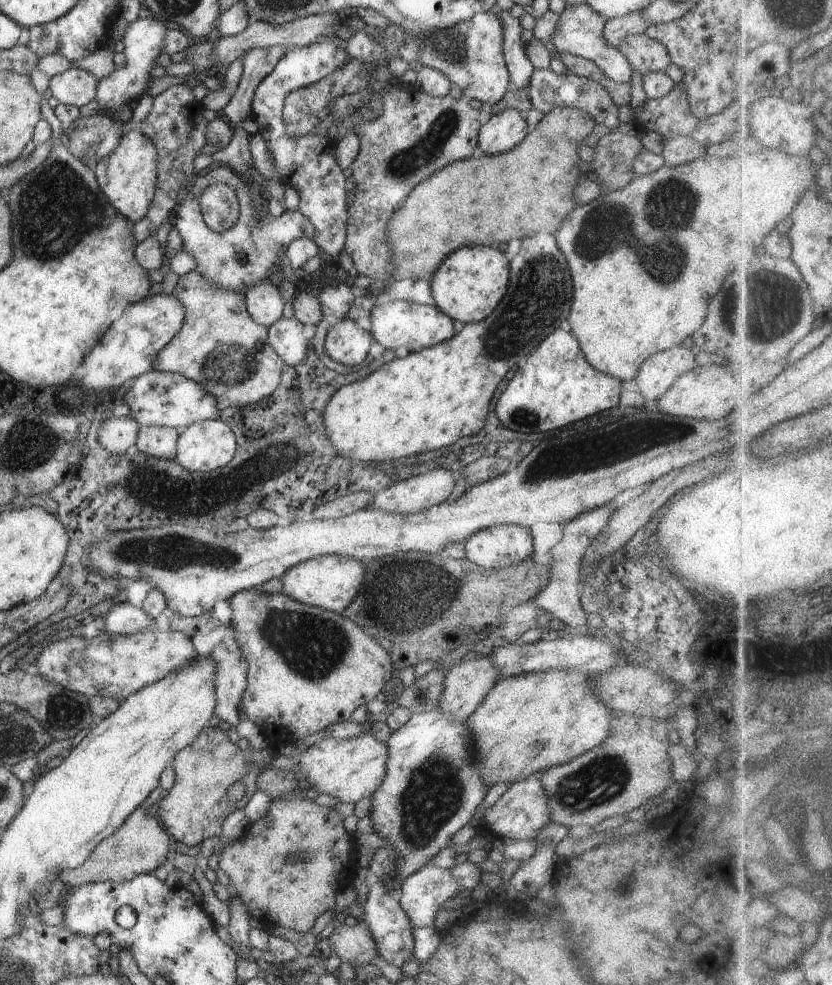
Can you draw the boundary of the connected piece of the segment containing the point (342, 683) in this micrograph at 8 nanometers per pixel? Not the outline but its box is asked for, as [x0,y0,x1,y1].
[229,589,392,748]

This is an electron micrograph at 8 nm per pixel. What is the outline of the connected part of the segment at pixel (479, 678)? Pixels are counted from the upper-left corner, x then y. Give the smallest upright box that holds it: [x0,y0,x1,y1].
[437,655,503,720]

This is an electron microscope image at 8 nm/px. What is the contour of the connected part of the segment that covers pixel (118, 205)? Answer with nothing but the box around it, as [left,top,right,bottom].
[92,130,157,222]

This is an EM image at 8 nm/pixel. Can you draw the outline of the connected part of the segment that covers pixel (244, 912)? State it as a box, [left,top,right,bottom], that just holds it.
[227,895,250,958]

